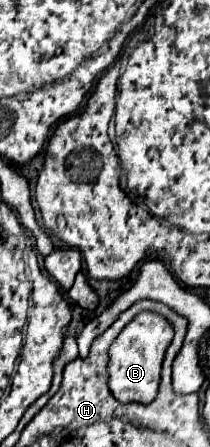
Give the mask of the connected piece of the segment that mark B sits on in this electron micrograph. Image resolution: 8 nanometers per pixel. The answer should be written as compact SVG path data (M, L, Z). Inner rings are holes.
M139 312L115 338L109 348L109 392L121 402L137 402L137 404L151 404L157 396L159 380L161 380L161 366L165 352L173 340L173 326L157 312Z

